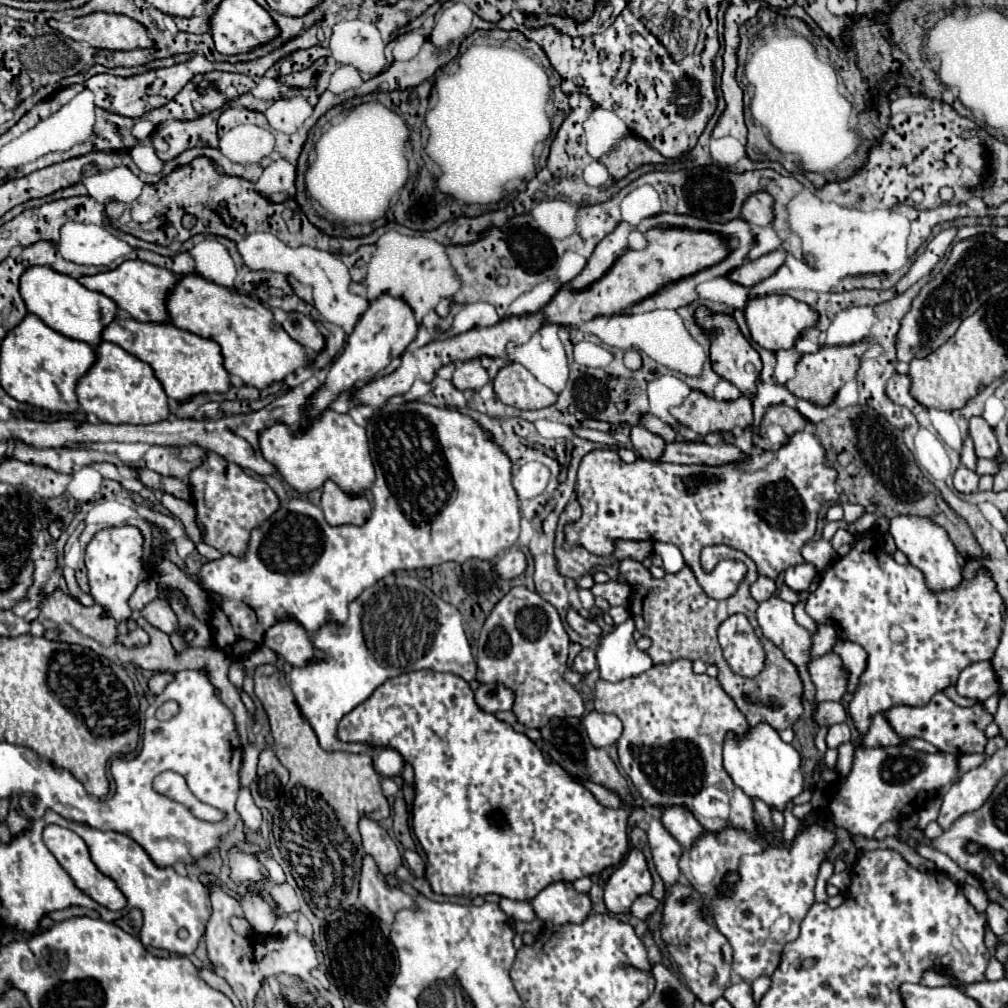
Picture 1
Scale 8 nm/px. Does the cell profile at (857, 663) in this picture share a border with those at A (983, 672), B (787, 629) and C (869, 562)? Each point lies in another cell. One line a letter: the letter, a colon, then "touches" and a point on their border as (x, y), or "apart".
A: apart
B: apart
C: touches (866, 661)

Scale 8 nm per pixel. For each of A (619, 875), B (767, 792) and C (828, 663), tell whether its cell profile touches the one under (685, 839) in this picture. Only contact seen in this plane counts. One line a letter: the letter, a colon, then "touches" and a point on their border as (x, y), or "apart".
A: apart
B: apart
C: apart

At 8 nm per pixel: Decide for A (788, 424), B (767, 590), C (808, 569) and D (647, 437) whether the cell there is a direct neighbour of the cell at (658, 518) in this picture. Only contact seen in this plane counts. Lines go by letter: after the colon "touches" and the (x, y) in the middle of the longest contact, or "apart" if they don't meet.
A: touches (786, 441)
B: touches (767, 577)
C: touches (790, 565)
D: touches (648, 460)

